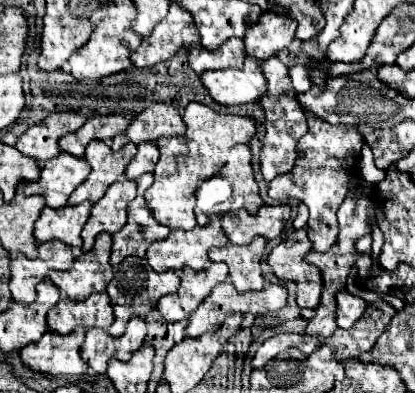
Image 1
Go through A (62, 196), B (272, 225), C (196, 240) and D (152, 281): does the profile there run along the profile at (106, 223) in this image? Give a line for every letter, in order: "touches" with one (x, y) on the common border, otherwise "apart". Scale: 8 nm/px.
A: apart
B: apart
C: apart
D: apart

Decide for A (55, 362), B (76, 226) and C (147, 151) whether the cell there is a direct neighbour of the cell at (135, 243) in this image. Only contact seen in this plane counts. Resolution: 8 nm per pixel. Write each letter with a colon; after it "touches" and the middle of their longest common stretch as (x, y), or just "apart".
A: apart
B: apart
C: touches (144, 173)

